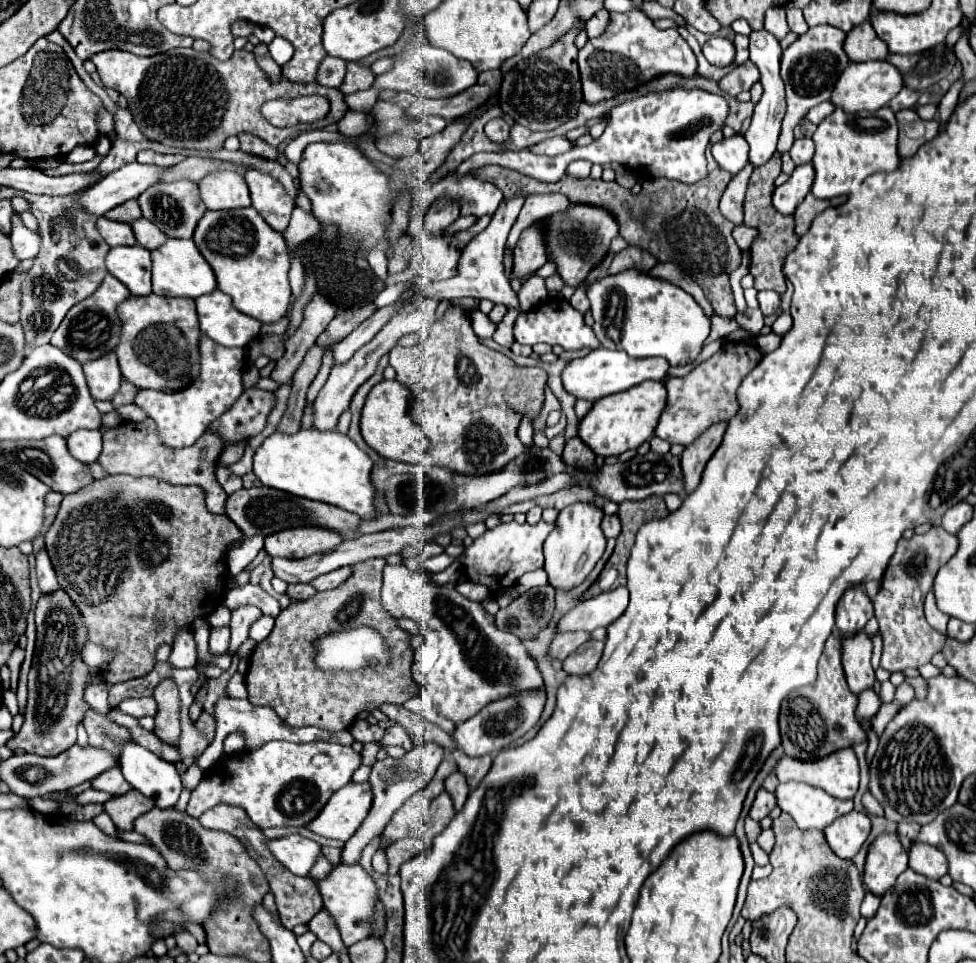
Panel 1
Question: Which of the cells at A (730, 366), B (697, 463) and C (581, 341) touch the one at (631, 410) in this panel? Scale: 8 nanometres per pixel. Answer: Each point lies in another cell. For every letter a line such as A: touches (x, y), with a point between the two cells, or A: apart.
A: touches (663, 408)
B: apart
C: apart

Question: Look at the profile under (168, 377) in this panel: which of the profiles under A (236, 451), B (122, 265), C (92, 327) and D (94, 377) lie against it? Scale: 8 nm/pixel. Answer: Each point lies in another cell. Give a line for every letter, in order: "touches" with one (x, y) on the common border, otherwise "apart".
A: apart
B: touches (141, 295)
C: touches (119, 321)
D: touches (118, 364)

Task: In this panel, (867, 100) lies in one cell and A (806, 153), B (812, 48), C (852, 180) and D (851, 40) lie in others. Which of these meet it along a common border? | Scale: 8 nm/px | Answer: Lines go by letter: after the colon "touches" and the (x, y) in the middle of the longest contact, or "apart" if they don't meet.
A: apart
B: touches (837, 80)
C: touches (861, 110)
D: touches (868, 60)

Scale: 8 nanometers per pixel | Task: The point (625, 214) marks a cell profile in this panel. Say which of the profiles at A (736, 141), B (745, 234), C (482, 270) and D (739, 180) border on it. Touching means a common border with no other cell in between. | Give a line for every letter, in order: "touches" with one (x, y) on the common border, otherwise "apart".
A: touches (725, 170)
B: touches (735, 240)
C: touches (516, 194)
D: touches (719, 202)

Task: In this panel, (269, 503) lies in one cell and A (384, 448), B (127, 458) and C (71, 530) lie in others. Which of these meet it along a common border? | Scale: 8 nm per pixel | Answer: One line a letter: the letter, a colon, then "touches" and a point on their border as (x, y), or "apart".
A: apart
B: touches (224, 504)
C: touches (235, 524)

